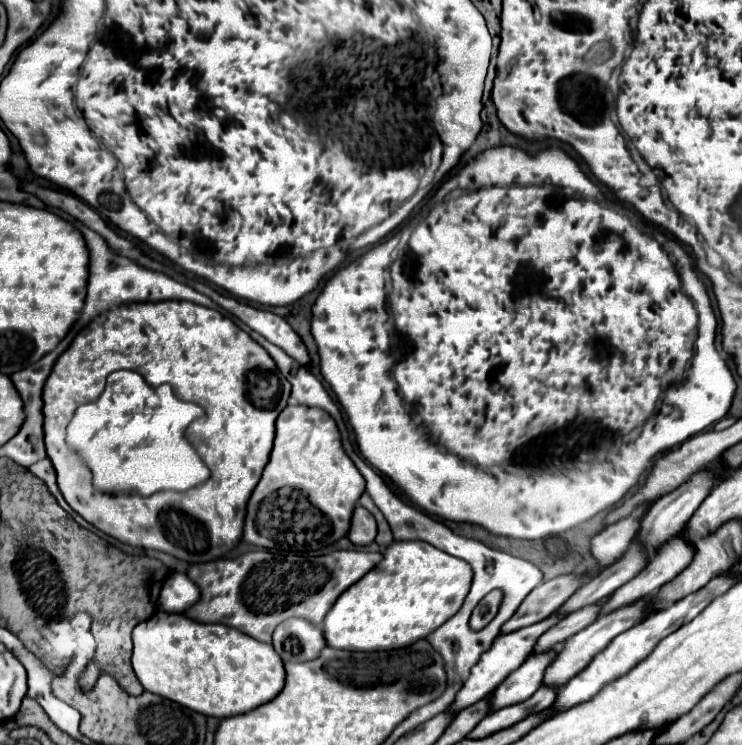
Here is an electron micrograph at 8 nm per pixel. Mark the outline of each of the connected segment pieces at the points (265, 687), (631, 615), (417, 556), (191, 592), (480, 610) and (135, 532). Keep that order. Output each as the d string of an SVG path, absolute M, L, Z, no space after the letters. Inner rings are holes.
M160 614L156 620L144 620L140 622L132 632L134 642L134 654L132 654L132 668L144 686L144 690L164 696L172 702L178 702L180 706L192 708L194 712L200 712L204 716L214 718L228 718L236 714L244 714L274 696L284 688L284 666L280 656L276 656L272 644L258 642L242 632L236 632L234 628L228 628L224 624L200 624L184 614Z
M646 598L646 600L640 600L640 602L636 602L636 604L630 604L630 606L626 606L626 608L620 608L618 612L610 612L610 614L606 614L606 616L600 616L600 618L594 620L588 628L584 628L580 634L570 636L570 638L564 642L562 650L556 652L552 664L546 668L542 684L552 684L552 688L556 688L556 690L562 688L572 676L576 676L578 672L582 672L582 670L590 664L590 660L592 660L606 644L610 644L618 634L622 634L622 632L626 632L628 628L636 626L636 622L642 622L646 604L648 604L648 598Z
M392 542L384 560L348 588L324 618L322 632L326 646L336 650L380 652L406 648L426 638L452 618L470 592L472 570L458 560L426 542Z
M174 573L163 584L158 603L166 612L184 612L200 598L200 590L185 573Z
M492 590L472 612L470 618L470 626L474 630L482 630L488 622L492 622L492 618L498 614L498 606L502 602L502 592L500 590Z
M184 300L128 302L120 304L120 308L110 308L104 316L96 316L96 320L92 320L56 360L42 392L46 454L58 472L58 486L64 500L98 530L130 546L168 552L184 562L210 562L222 558L242 540L246 504L260 482L264 466L268 464L274 440L274 420L288 404L288 396L290 384L280 374L268 352L220 312ZM116 370L138 372L150 386L170 384L180 400L194 402L204 408L204 416L196 418L186 428L186 438L198 450L204 464L210 464L210 478L206 482L186 492L164 490L148 498L136 496L136 492L108 494L94 488L92 472L88 472L88 466L80 460L76 450L66 444L66 426L78 406L92 402L102 394L106 376Z

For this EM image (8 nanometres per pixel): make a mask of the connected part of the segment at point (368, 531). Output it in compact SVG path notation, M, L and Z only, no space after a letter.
M360 504L356 506L356 510L354 510L354 514L352 514L348 538L350 538L350 542L354 542L356 546L370 544L370 542L376 538L376 520L374 520L374 516L372 516L364 506L360 506Z

